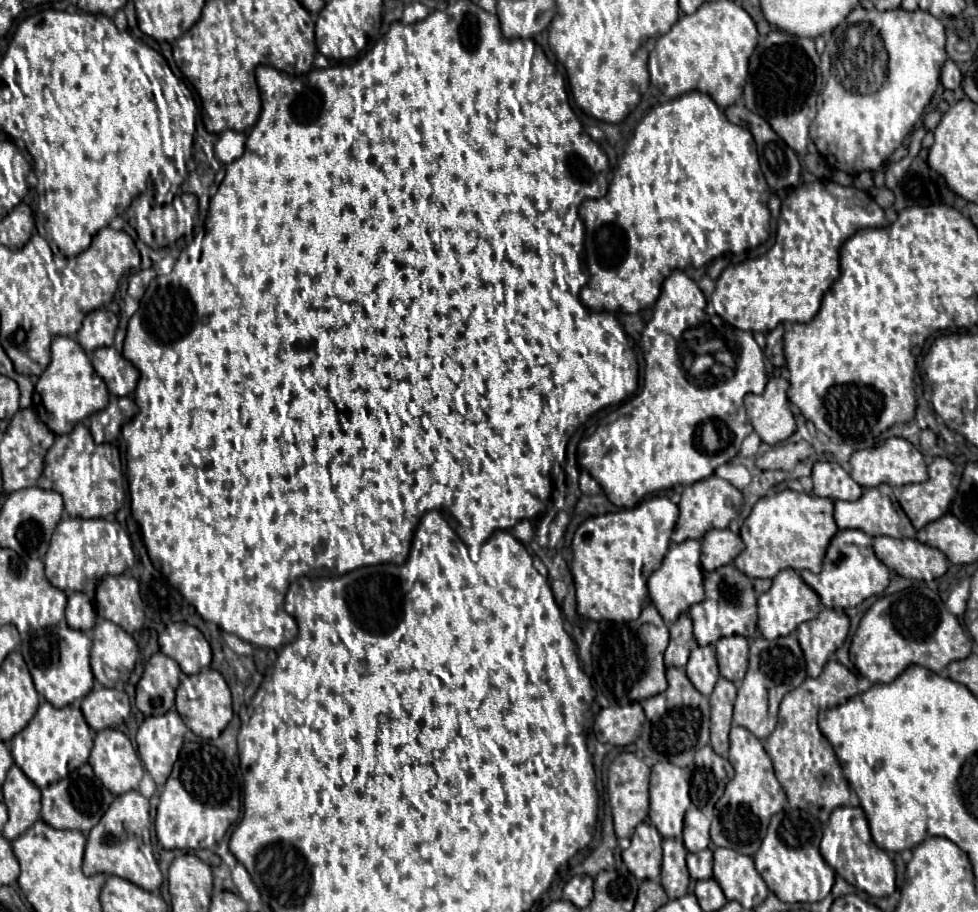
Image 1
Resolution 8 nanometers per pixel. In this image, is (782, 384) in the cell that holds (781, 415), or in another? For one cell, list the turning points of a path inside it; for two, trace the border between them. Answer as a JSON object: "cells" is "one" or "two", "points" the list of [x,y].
{"cells":"one","points":[[777,400]]}

